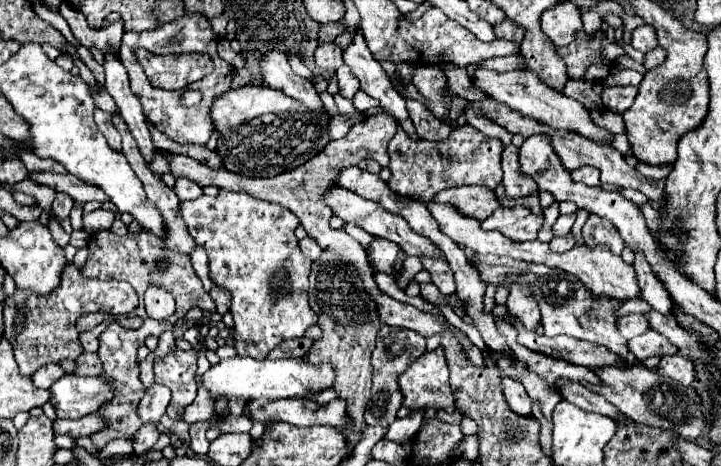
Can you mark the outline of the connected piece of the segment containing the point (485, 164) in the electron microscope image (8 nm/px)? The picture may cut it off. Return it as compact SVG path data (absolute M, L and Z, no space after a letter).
M464 125L452 131L446 141L410 141L410 137L398 129L392 141L388 143L390 155L390 171L392 179L388 187L398 191L400 195L418 195L424 203L432 201L434 195L442 189L460 187L460 185L484 185L488 189L496 189L502 181L500 155L502 155L500 139L486 137L472 125Z

